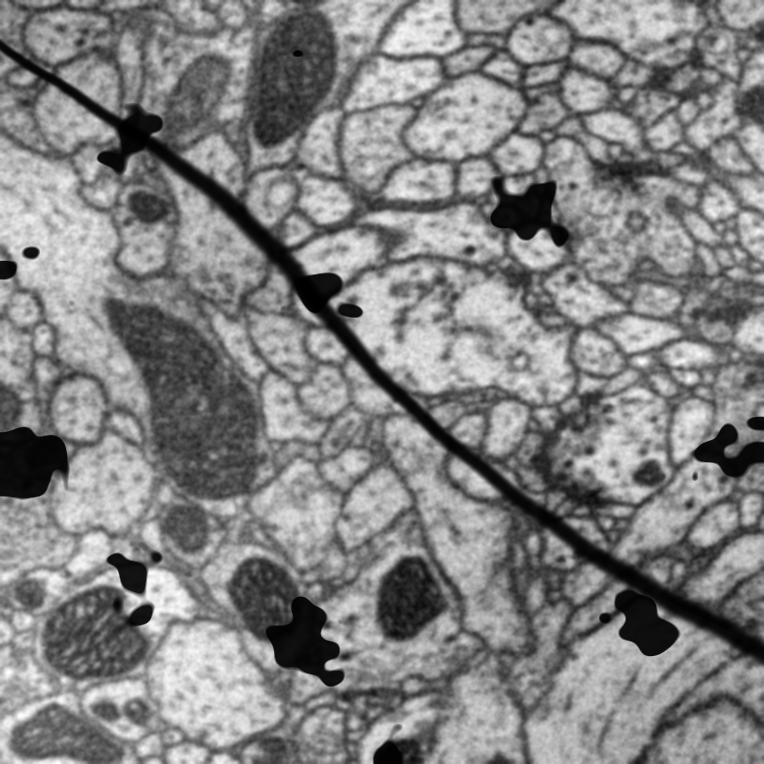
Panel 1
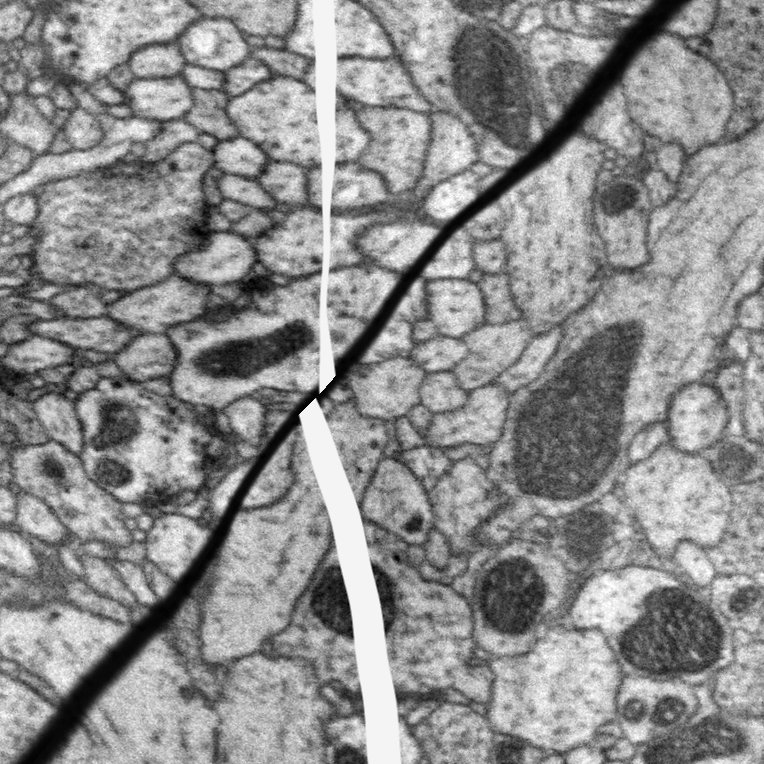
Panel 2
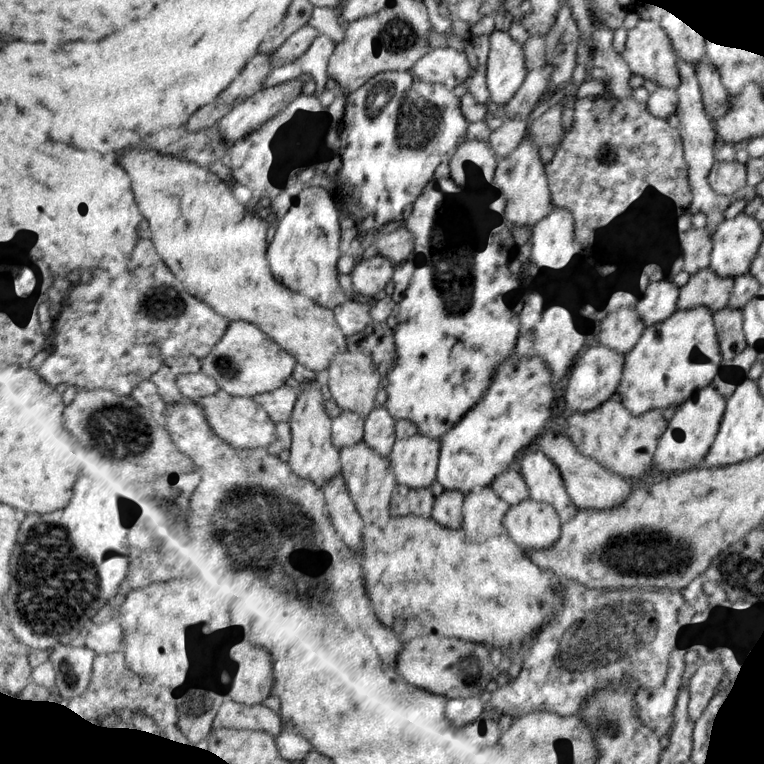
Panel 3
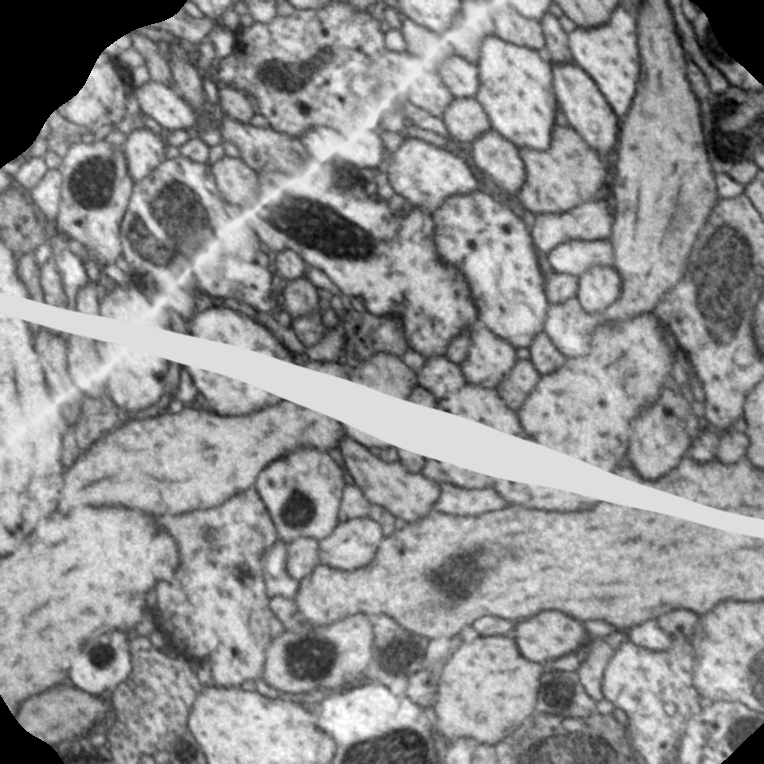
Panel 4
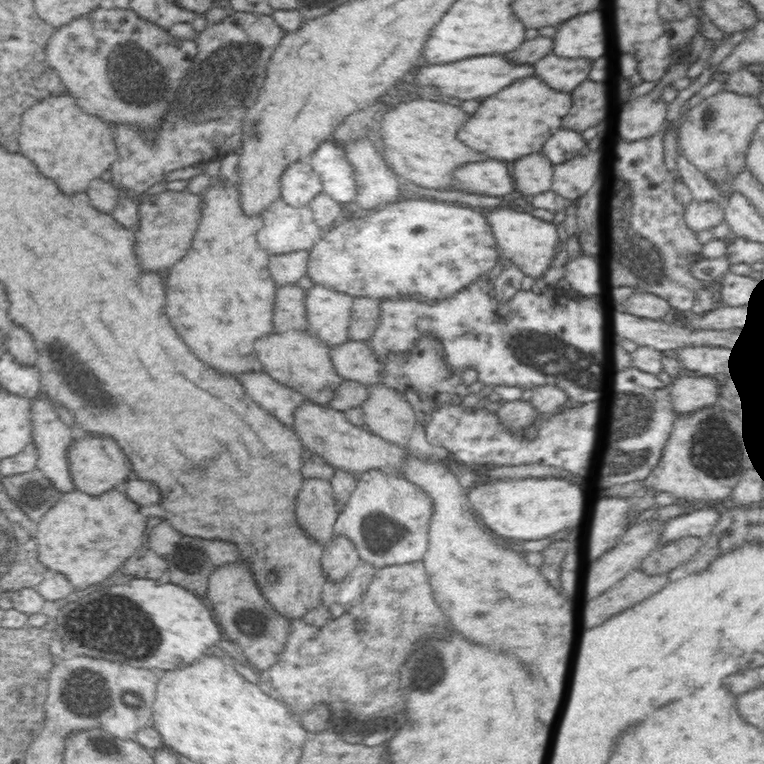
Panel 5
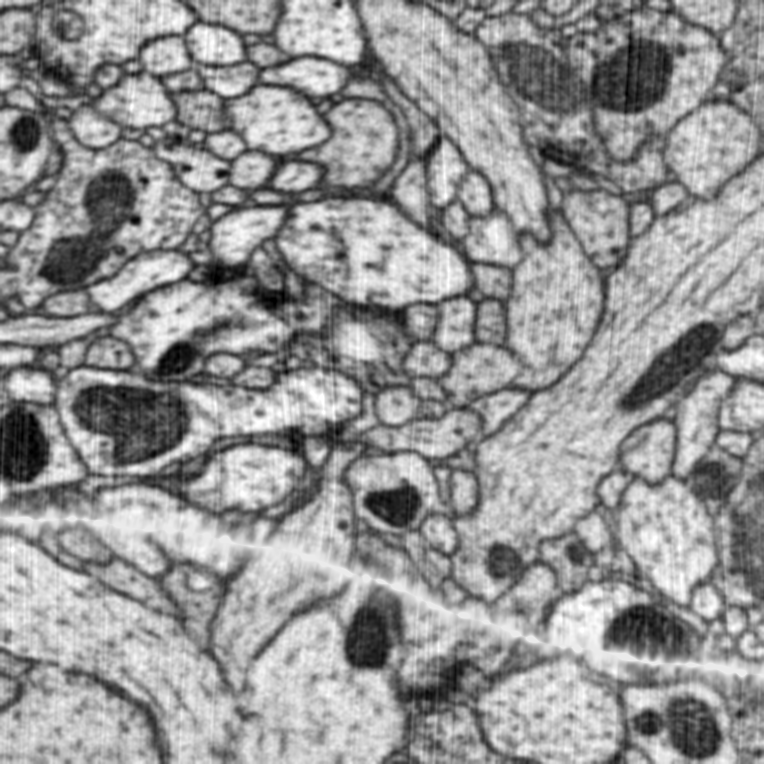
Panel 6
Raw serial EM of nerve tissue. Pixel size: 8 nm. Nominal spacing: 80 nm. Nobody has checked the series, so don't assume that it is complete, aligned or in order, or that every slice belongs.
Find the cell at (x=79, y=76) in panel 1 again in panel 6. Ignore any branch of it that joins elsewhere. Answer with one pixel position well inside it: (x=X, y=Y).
(x=718, y=143)

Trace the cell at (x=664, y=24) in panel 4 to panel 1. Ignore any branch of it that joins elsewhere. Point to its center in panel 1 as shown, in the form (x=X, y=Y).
(x=304, y=61)

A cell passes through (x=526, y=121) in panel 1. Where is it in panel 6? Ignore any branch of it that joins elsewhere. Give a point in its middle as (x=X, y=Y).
(x=201, y=111)

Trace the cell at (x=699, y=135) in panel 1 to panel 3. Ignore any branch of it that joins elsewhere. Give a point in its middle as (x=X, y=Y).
(x=748, y=116)

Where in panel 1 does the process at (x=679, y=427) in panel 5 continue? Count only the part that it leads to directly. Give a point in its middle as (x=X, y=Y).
(x=707, y=478)

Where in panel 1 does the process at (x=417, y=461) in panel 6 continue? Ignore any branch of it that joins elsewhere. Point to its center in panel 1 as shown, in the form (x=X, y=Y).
(x=378, y=497)

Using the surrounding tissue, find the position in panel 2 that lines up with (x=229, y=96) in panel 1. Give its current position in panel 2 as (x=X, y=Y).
(x=557, y=103)

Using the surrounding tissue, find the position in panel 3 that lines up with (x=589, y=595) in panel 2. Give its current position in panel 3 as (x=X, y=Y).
(x=109, y=510)

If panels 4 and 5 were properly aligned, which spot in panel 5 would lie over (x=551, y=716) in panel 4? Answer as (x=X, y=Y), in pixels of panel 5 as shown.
(x=23, y=508)

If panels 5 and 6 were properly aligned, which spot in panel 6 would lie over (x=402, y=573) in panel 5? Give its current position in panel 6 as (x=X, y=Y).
(x=379, y=544)

